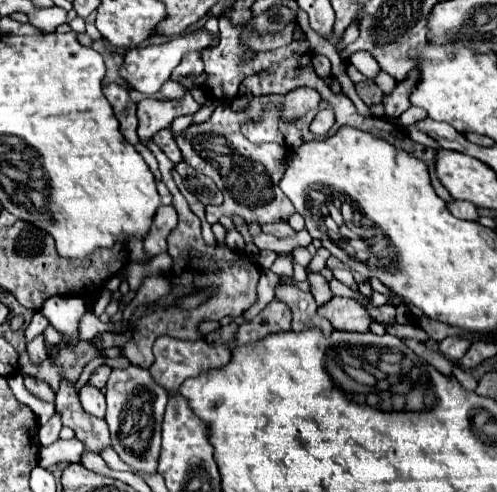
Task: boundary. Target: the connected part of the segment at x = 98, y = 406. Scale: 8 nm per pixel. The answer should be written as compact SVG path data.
M85 383L79 391L79 399L81 399L81 405L87 413L91 413L95 417L105 417L105 395L99 389L93 389L89 383Z

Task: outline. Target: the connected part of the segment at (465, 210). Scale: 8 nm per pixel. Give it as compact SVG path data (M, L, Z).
M451 199L451 201L447 201L447 209L459 219L467 219L467 221L477 219L477 209L475 209L473 203L467 203L467 201L461 201L461 199Z

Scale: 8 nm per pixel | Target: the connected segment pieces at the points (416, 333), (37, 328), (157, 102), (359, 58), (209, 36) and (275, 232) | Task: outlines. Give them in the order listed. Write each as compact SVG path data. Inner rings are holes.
M407 323L407 325L387 325L384 326L386 332L394 335L400 339L411 338L416 339L420 342L425 342L429 339L427 333L420 329L418 326L415 326L411 323Z
M35 313L33 319L31 319L31 323L25 327L25 343L33 341L33 337L43 335L43 331L45 331L47 325L49 325L49 323L45 321L45 317L41 317L41 313Z
M187 93L183 99L159 99L147 97L137 103L137 119L139 119L139 139L147 147L149 139L163 127L169 127L171 121L179 115L193 115L201 109L201 105Z
M357 51L349 55L349 61L353 67L357 67L365 77L373 79L379 73L379 65L375 61L375 57L369 51Z
M205 27L203 29L195 29L195 31L189 31L189 33L183 33L175 39L169 39L165 43L159 43L159 45L147 45L147 47L135 47L131 49L127 55L125 55L125 63L121 67L121 75L127 79L127 83L141 91L141 93L147 93L147 95L155 95L161 85L171 77L173 69L181 63L181 59L187 55L187 53L195 53L195 51L203 51L207 49L215 39L219 39L221 35L219 33L211 33L207 31Z
M288 222L285 223L270 223L261 227L262 232L271 234L277 238L292 237L296 231L291 228Z

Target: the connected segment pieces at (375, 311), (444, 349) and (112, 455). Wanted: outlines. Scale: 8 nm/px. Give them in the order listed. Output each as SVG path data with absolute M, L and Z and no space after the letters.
M367 301L369 315L377 319L379 323L393 323L395 321L395 307L391 303L385 303L383 307L371 307L371 301Z
M459 336L445 337L439 341L439 353L443 353L447 359L461 359L463 353L467 351L471 343L467 339L461 339Z
M105 447L105 449L101 449L99 455L101 455L103 461L109 465L109 469L115 469L115 471L129 471L129 467L119 459L119 455L115 453L115 449Z

